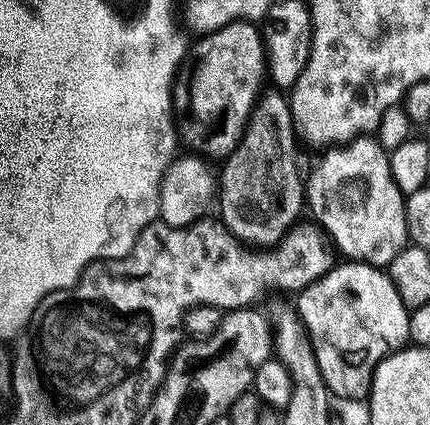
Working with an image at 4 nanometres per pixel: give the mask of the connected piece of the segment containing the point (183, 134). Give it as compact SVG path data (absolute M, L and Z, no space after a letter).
M252 21L231 23L230 25L226 25L217 31L209 31L207 33L201 34L197 39L200 40L198 40L197 43L193 45L193 47L191 44L191 46L187 48L184 61L180 64L180 69L177 71L172 85L172 109L173 112L175 112L175 114L178 116L178 139L179 142L183 144L183 146L184 143L186 146L188 146L187 150L189 152L195 153L197 156L203 157L205 160L213 161L212 159L217 159L217 161L223 161L227 159L228 155L238 145L238 141L244 132L244 126L248 123L248 118L252 112L252 107L256 104L256 97L260 94L262 88L265 86L266 60L264 57L264 40L262 38L261 28Z

